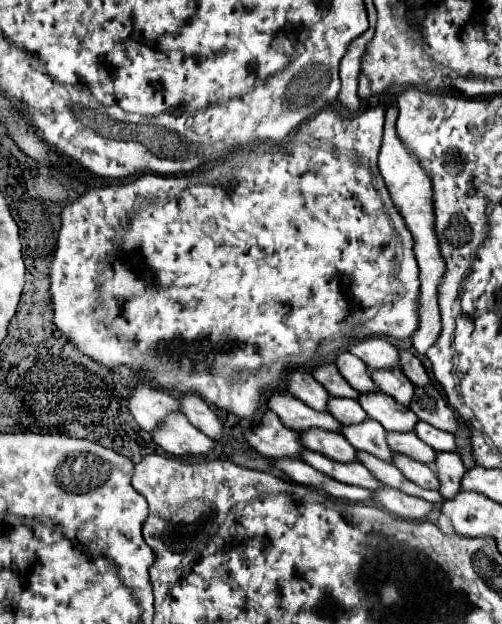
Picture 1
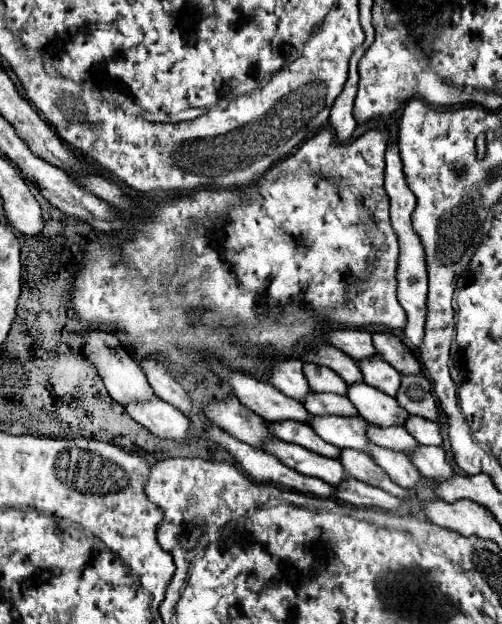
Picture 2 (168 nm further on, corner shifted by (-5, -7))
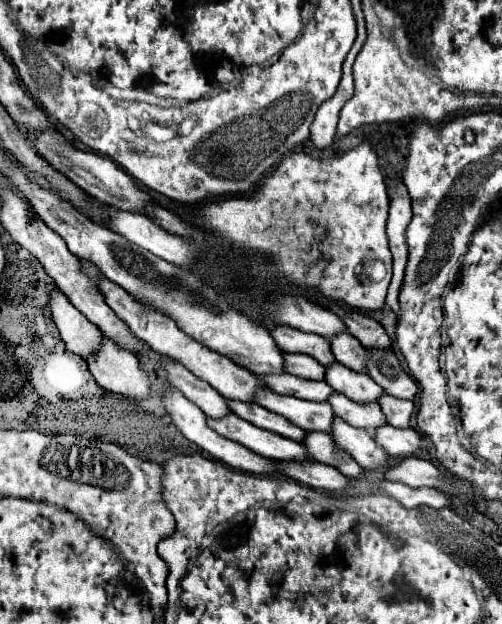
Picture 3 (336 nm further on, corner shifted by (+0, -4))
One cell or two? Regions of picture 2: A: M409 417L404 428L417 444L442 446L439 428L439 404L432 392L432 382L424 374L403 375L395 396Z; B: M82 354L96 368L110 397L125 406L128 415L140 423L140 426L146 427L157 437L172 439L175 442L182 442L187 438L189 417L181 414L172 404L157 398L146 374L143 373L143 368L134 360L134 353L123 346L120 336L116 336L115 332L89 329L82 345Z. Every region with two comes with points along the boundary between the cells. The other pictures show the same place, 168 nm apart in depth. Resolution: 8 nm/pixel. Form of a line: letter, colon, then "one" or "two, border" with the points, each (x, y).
A: two, border (409, 415), (417, 414), (436, 421)
B: two, border (154, 395), (144, 401), (132, 401), (125, 406)

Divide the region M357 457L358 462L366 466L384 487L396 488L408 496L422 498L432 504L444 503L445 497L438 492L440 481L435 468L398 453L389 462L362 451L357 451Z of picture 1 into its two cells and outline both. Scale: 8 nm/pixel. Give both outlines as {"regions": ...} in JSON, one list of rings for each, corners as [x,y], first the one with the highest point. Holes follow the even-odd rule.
{"regions":[[[[357,451],[357,457],[358,462],[366,466],[371,471],[372,476],[375,476],[377,481],[381,481],[384,487],[396,488],[396,490],[400,490],[400,492],[408,496],[422,498],[422,500],[427,500],[432,504],[444,503],[445,497],[438,490],[429,490],[417,486],[404,476],[403,472],[398,470],[395,464],[392,464],[392,461],[385,462],[380,458],[376,458],[376,456],[372,456],[372,454],[362,451]]],[[[398,453],[393,457],[392,464],[395,464],[395,467],[417,486],[422,486],[429,490],[438,490],[440,487],[435,468]]]]}

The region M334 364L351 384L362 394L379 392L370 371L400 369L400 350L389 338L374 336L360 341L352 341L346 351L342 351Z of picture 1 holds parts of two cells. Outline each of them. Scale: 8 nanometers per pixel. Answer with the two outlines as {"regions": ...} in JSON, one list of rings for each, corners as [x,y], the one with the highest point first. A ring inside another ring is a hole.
{"regions":[[[[374,336],[352,341],[347,350],[363,360],[370,371],[400,369],[400,350],[389,338]]],[[[348,350],[342,351],[336,357],[334,364],[354,390],[358,390],[362,394],[379,392],[379,388],[373,381],[368,366],[363,360],[360,360]]]]}

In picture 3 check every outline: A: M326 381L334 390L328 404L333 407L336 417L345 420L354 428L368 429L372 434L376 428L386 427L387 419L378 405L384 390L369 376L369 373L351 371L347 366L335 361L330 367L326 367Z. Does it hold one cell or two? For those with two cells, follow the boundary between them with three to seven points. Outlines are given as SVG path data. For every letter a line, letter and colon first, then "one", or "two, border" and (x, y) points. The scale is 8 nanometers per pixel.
A: two, border (334, 393), (343, 393), (359, 403), (377, 403)

